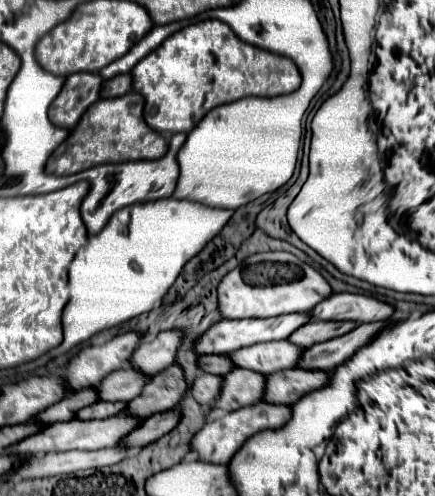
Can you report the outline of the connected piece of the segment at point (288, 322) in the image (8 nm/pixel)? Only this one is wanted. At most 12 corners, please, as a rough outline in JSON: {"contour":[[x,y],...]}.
{"contour":[[310,313],[268,319],[224,319],[196,351],[232,353],[262,341],[288,339]]}

